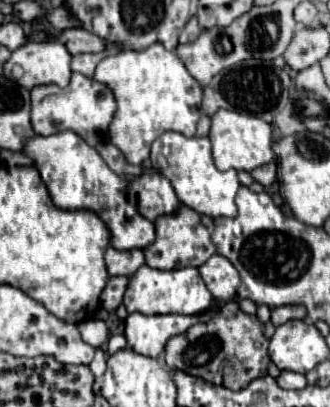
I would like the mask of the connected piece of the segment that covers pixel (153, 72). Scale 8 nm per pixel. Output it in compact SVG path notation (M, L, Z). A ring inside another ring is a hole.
M162 43L150 45L140 53L122 51L114 57L102 59L96 67L94 79L110 87L116 97L118 109L108 127L108 137L110 143L124 153L130 165L144 163L152 141L166 131L178 131L186 137L196 133L202 87L186 71L180 57L174 51L164 49Z

